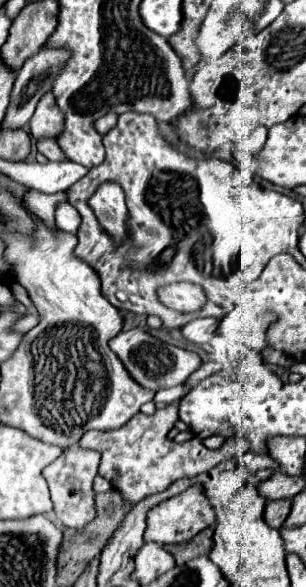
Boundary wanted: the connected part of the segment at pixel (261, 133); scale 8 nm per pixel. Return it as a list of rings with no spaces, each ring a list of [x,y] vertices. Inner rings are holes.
[[[259,126],[249,136],[249,150],[251,152],[259,152],[265,146],[265,140],[267,140],[267,128],[265,126]]]

